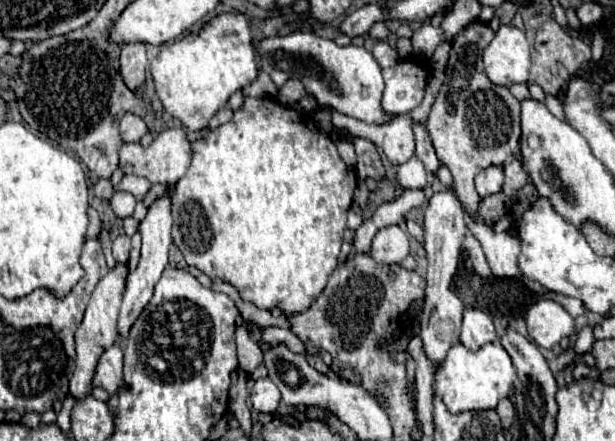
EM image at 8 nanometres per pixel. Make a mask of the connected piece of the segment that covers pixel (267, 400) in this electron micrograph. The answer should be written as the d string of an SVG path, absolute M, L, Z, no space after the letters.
M269 377L255 381L255 385L251 389L253 409L257 409L261 413L275 415L277 407L279 407L279 401L281 401L281 391L277 389L277 385Z

